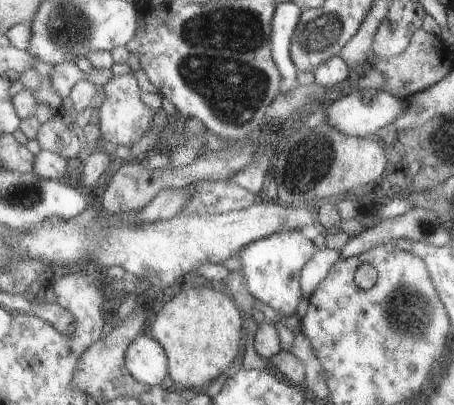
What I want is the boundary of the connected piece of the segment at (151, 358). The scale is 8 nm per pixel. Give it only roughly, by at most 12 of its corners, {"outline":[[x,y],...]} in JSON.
{"outline":[[142,333],[125,350],[124,368],[136,382],[158,387],[166,355]]}

